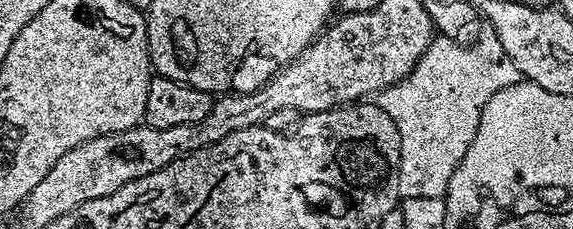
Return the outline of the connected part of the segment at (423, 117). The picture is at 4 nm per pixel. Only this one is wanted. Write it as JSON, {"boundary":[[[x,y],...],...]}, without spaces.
{"boundary":[[[490,28],[483,29],[478,31],[474,40],[468,42],[458,38],[445,38],[442,36],[433,38],[429,48],[421,56],[421,60],[417,60],[413,72],[409,72],[409,76],[405,76],[397,84],[385,88],[377,96],[378,106],[385,112],[389,112],[389,116],[393,116],[393,124],[397,124],[397,132],[401,136],[401,164],[399,165],[400,199],[443,198],[449,188],[449,180],[453,180],[453,172],[457,172],[457,164],[461,164],[465,152],[469,152],[469,144],[473,144],[473,136],[477,136],[477,124],[481,124],[481,112],[485,112],[485,104],[489,104],[489,100],[493,100],[493,96],[497,96],[497,92],[501,92],[503,88],[509,88],[521,81],[521,75],[516,64],[513,64],[513,60],[505,52],[504,45],[501,44],[494,31]]]}

